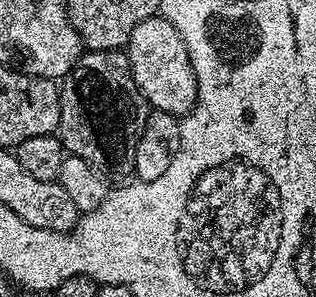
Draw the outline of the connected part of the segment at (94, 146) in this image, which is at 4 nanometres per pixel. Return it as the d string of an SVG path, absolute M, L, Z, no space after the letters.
M87 50L77 64L62 79L59 86L61 120L57 136L63 141L63 149L70 157L85 160L97 173L108 180L127 180L134 175L137 160L137 140L145 132L145 120L149 113L147 98L137 88L131 75L131 65L123 50Z

